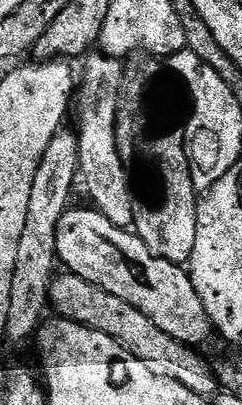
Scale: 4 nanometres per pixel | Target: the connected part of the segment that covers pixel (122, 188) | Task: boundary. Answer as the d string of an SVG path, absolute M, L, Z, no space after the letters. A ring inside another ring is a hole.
M101 50L91 51L84 63L86 65L82 72L80 68L80 95L76 100L77 107L78 104L82 107L76 127L79 142L78 171L83 177L86 175L86 192L94 199L91 200L93 207L102 212L108 222L129 229L133 225L136 209L134 196L130 193L130 180L126 177L128 168L122 163L116 140L117 110L126 65L119 57L108 56Z

